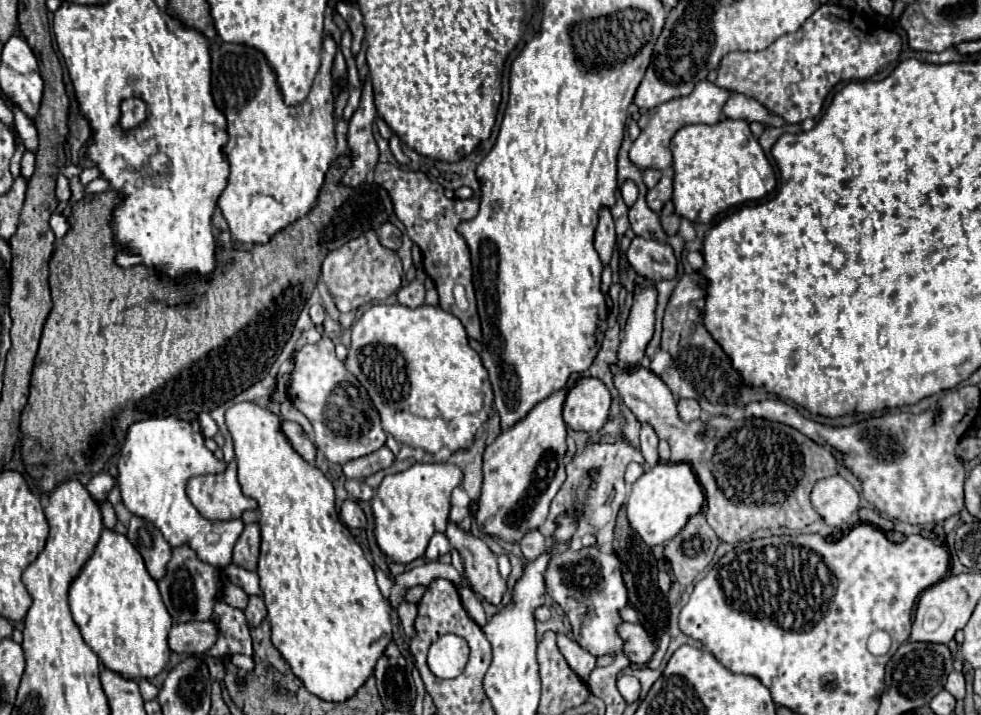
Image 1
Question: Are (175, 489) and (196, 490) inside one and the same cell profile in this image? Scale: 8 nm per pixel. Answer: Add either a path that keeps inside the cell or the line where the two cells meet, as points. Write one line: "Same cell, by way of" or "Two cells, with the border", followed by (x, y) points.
Two cells, with the border (226, 463), (226, 469), (222, 473), (191, 477), (187, 481), (185, 491), (189, 501), (205, 519), (209, 521), (234, 521), (235, 519), (241, 519)

